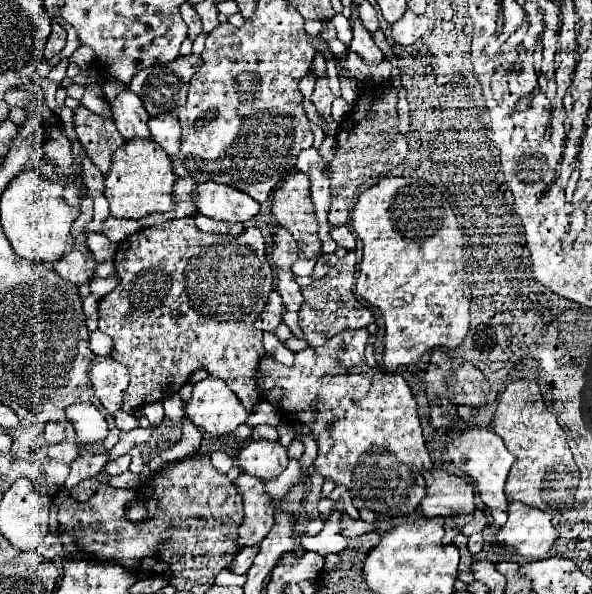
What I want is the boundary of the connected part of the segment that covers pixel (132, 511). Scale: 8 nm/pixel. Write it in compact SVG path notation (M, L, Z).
M134 501L134 503L126 509L126 519L132 521L132 523L146 521L146 519L148 519L148 511L146 511L146 507L144 507L140 501Z

